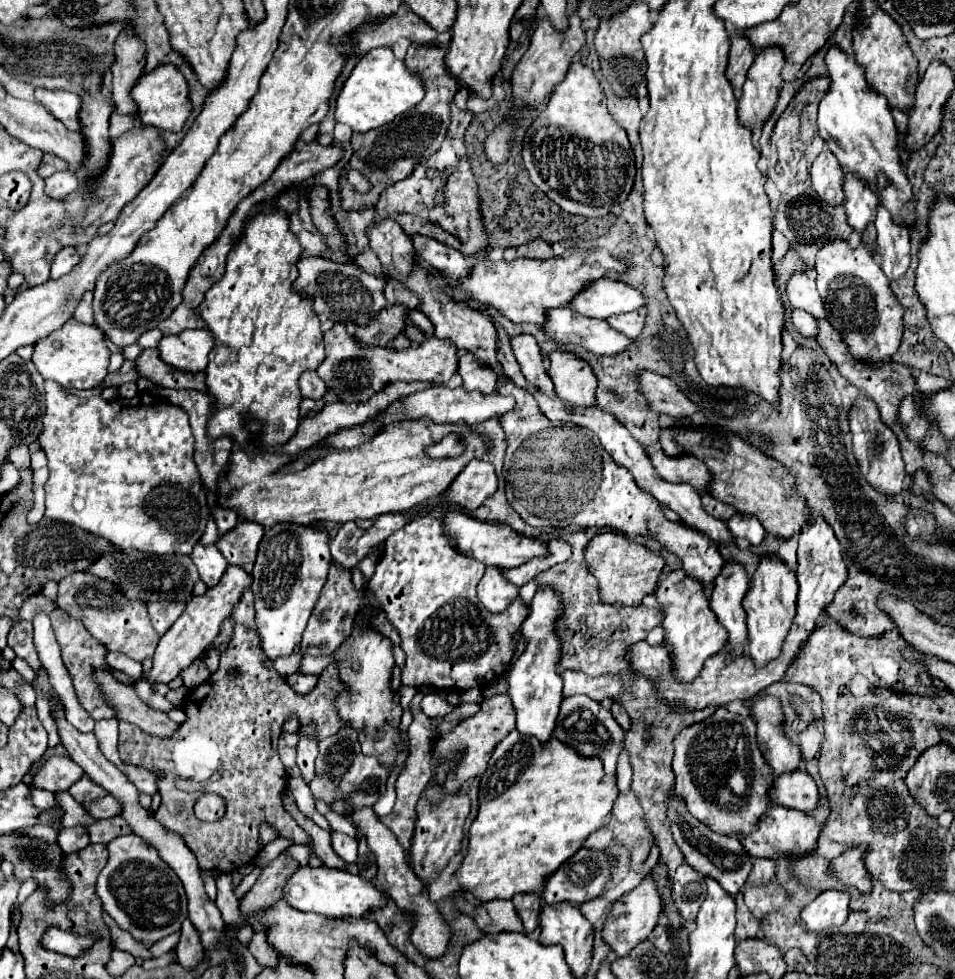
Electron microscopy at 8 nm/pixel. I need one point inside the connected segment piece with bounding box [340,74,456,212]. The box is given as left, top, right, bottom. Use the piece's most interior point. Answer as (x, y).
(386, 155)

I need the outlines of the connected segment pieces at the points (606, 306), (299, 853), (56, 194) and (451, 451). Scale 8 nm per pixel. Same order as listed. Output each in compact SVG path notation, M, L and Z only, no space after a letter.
M602 278L596 286L578 294L570 302L570 308L590 318L610 318L614 314L640 310L644 304L646 298L638 288L616 278Z
M293 844L285 852L300 863L301 866L309 866L309 849L305 845Z
M70 170L54 174L52 178L46 178L46 194L50 198L58 198L58 200L66 198L76 188L78 188L78 180Z
M448 434L446 438L442 438L442 442L428 448L428 456L430 458L456 458L462 454L462 450L464 448L460 444L460 438L456 438L456 434Z

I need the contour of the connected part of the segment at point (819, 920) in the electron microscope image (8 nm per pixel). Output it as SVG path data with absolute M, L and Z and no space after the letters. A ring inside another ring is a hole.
M824 890L804 910L804 926L812 932L822 932L832 926L842 926L848 918L850 896L844 890Z

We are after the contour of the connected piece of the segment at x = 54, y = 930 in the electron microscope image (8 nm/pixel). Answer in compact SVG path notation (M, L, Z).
M48 926L46 932L42 934L42 946L46 950L58 952L58 954L66 954L66 956L82 956L86 950L92 948L92 944L96 944L100 940L100 934L74 934L68 930L62 930L58 926Z

